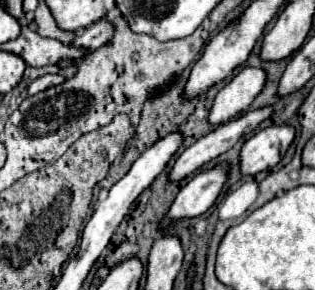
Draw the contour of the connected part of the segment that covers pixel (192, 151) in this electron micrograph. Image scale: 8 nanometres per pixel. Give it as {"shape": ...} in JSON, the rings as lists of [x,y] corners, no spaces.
{"shape":[[[261,108],[261,110],[251,110],[243,114],[237,120],[229,120],[209,132],[207,136],[199,138],[193,146],[189,146],[173,164],[169,170],[169,182],[179,182],[187,178],[189,174],[197,172],[203,164],[215,160],[219,154],[227,152],[229,148],[235,146],[235,142],[249,132],[253,132],[263,120],[267,120],[273,114],[273,108]]]}

